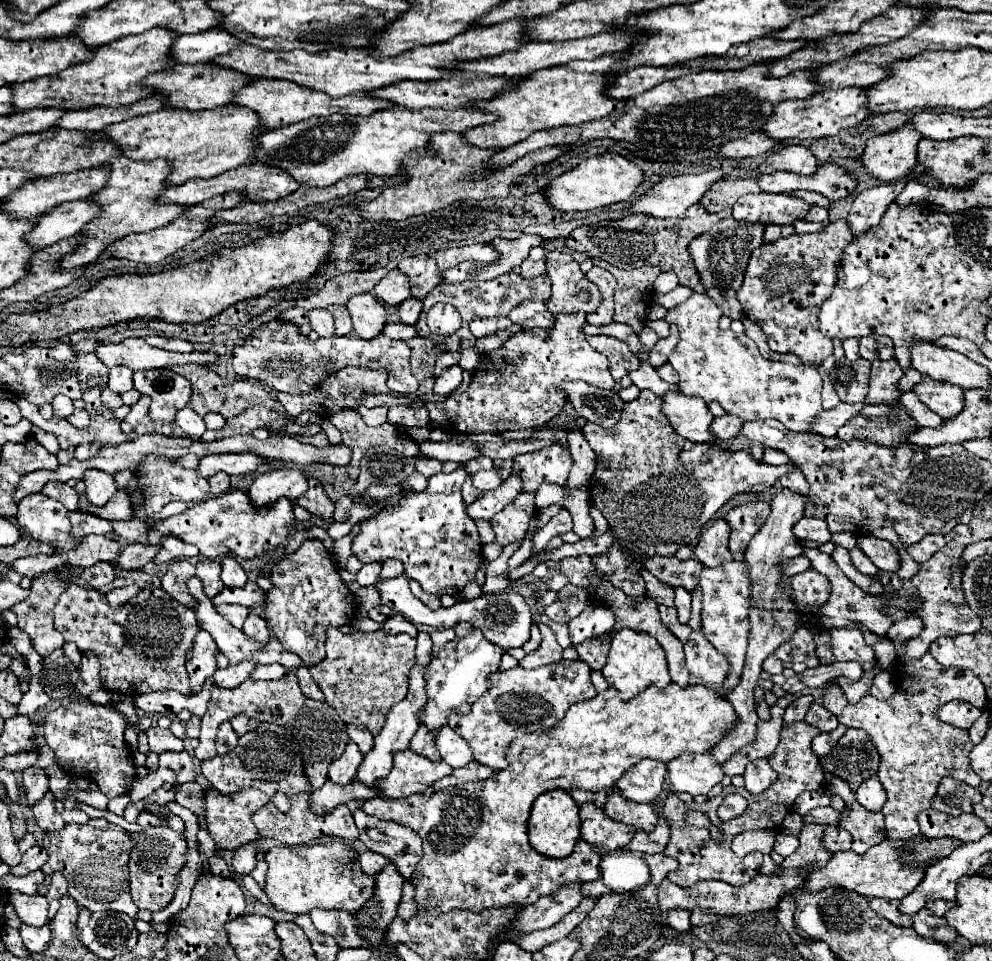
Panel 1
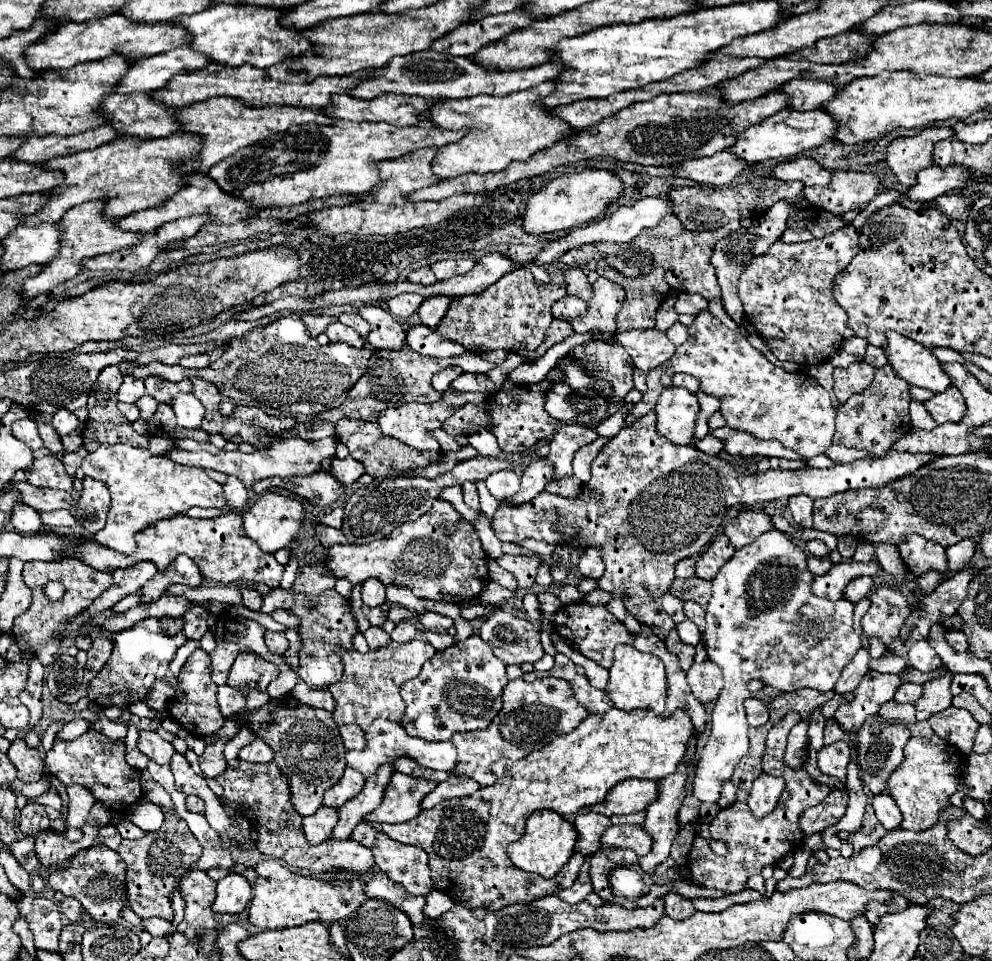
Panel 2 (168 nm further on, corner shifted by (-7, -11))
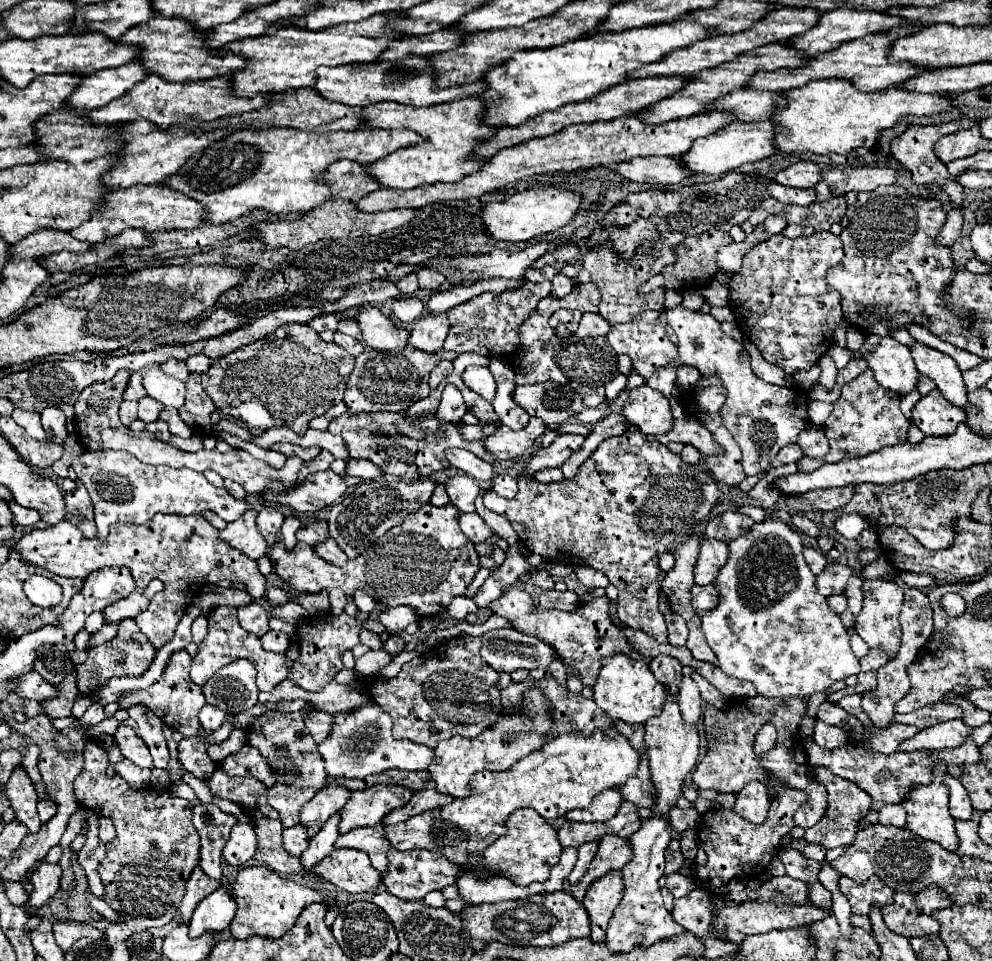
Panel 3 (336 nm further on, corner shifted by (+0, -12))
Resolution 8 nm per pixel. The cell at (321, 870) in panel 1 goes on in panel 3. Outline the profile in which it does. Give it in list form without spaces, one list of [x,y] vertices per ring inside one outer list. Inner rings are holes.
[[[264,866],[242,868],[232,886],[232,896],[238,904],[236,916],[230,924],[234,938],[248,938],[248,936],[280,938],[296,924],[300,912],[306,906],[310,906],[314,902],[320,902],[326,908],[332,906],[328,896],[322,896],[320,892],[316,892],[312,888],[306,888],[288,878],[282,878],[278,872],[272,872],[270,868],[264,868]]]

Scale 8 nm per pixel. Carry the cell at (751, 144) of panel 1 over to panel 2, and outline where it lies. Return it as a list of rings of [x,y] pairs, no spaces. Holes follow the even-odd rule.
[[[725,149],[711,157],[683,161],[673,169],[675,169],[677,177],[697,181],[699,185],[723,187],[723,185],[729,185],[745,167],[747,167],[747,163],[743,163],[731,151]]]

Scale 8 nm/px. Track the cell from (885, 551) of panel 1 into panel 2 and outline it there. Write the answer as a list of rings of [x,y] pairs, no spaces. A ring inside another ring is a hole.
[[[841,561],[829,569],[829,573],[815,577],[813,581],[813,593],[817,597],[837,601],[843,597],[843,591],[851,579],[869,575],[875,577],[879,573],[879,565],[875,561],[871,563],[857,563],[857,561]]]

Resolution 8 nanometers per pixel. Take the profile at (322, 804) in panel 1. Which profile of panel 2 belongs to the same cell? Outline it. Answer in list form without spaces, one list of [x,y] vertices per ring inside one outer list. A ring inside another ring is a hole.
[[[321,807],[315,815],[303,817],[303,833],[307,837],[307,841],[311,845],[319,845],[323,843],[329,835],[331,829],[337,823],[337,809],[329,809],[329,807]]]

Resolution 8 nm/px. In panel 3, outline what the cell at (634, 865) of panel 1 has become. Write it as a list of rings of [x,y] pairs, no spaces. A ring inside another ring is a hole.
[[[666,850],[666,876],[680,870],[680,866],[684,866],[684,854],[678,850],[678,852],[672,852],[672,850]]]

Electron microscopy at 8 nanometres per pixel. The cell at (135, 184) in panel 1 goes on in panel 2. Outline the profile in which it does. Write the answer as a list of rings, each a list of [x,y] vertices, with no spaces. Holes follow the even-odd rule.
[[[87,201],[83,205],[73,207],[71,211],[67,211],[63,215],[63,219],[59,221],[61,227],[61,237],[59,237],[59,255],[49,261],[47,265],[43,265],[43,271],[39,271],[39,275],[29,277],[23,281],[23,299],[35,299],[37,295],[49,291],[51,287],[73,279],[77,273],[81,273],[81,261],[85,257],[95,257],[95,255],[103,255],[103,253],[113,253],[119,251],[123,247],[131,247],[135,243],[141,241],[141,233],[129,233],[129,231],[121,231],[115,223],[115,219],[105,219],[101,215],[103,209],[103,201]]]

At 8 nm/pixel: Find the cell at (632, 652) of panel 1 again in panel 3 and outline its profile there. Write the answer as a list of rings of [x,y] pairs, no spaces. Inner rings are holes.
[[[612,654],[602,660],[602,670],[594,684],[594,702],[614,720],[644,724],[648,718],[660,714],[664,706],[664,686],[656,682],[648,662],[632,660],[626,654]]]

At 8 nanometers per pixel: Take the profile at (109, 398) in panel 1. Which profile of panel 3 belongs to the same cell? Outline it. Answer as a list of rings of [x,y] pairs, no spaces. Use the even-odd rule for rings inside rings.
[[[122,402],[120,404],[120,420],[122,420],[122,424],[130,426],[136,420],[136,412],[138,412],[136,402]]]

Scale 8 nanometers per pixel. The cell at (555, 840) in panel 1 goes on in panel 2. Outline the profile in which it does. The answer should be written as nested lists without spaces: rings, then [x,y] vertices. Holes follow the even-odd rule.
[[[533,811],[527,819],[525,819],[525,835],[511,843],[507,847],[507,857],[511,859],[511,863],[515,867],[519,867],[521,871],[527,873],[537,873],[545,879],[551,879],[559,873],[559,869],[569,861],[569,857],[573,855],[573,847],[577,843],[577,833],[575,827],[565,821],[559,813],[555,811]]]

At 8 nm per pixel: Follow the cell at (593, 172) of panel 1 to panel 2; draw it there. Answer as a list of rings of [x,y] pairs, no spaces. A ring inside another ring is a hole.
[[[587,169],[583,173],[553,179],[551,183],[547,183],[543,189],[539,189],[529,197],[523,213],[523,231],[541,235],[587,225],[599,219],[605,213],[607,205],[615,201],[617,195],[621,195],[621,191],[623,191],[621,179],[605,169]]]

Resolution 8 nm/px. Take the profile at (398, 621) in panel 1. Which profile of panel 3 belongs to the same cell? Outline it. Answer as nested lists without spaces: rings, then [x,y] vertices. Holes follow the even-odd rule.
[[[396,606],[396,608],[388,608],[380,614],[380,622],[386,626],[388,634],[398,634],[402,632],[408,624],[416,622],[418,616],[416,612],[412,612],[412,608],[408,606]]]

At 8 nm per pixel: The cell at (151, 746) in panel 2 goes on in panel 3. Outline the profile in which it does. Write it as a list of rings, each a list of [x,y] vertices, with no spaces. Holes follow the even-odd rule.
[[[120,726],[114,734],[114,740],[118,742],[124,758],[132,760],[134,764],[138,764],[140,768],[152,768],[152,756],[148,752],[148,746],[144,744],[144,740],[140,740],[140,736],[134,734],[134,730],[130,726]]]

